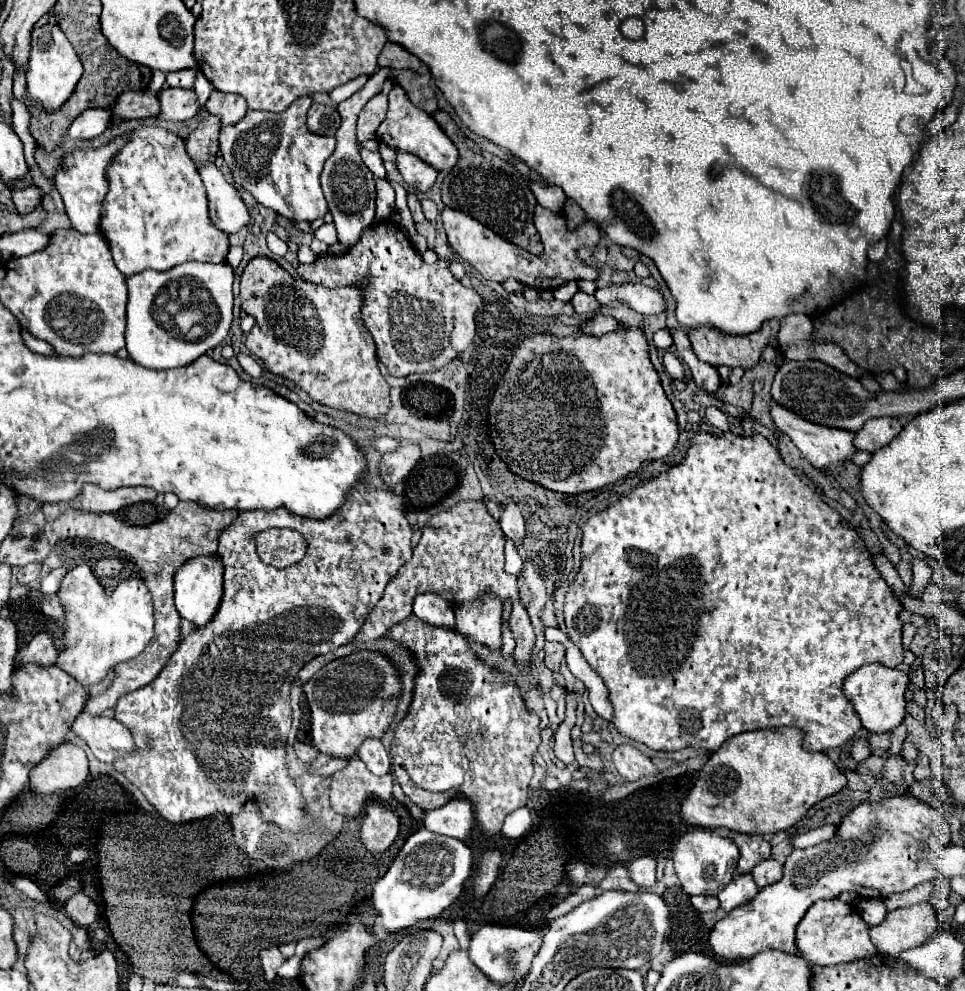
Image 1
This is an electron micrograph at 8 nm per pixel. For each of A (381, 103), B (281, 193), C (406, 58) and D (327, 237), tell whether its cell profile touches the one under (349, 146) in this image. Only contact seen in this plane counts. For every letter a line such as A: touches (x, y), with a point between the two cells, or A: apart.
A: touches (357, 116)
B: touches (321, 172)
C: touches (384, 67)
D: touches (336, 232)

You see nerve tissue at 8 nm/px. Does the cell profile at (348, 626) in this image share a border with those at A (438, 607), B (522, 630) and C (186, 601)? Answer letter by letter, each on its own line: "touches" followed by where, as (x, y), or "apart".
A: apart
B: touches (381, 596)
C: touches (222, 593)

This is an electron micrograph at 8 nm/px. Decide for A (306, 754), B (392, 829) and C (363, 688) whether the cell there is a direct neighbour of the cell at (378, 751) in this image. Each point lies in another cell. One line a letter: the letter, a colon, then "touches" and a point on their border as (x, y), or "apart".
A: apart
B: apart
C: touches (364, 739)

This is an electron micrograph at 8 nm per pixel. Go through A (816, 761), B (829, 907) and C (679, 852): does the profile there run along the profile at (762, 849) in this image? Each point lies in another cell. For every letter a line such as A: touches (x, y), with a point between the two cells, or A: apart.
A: touches (748, 833)
B: apart
C: touches (739, 853)

